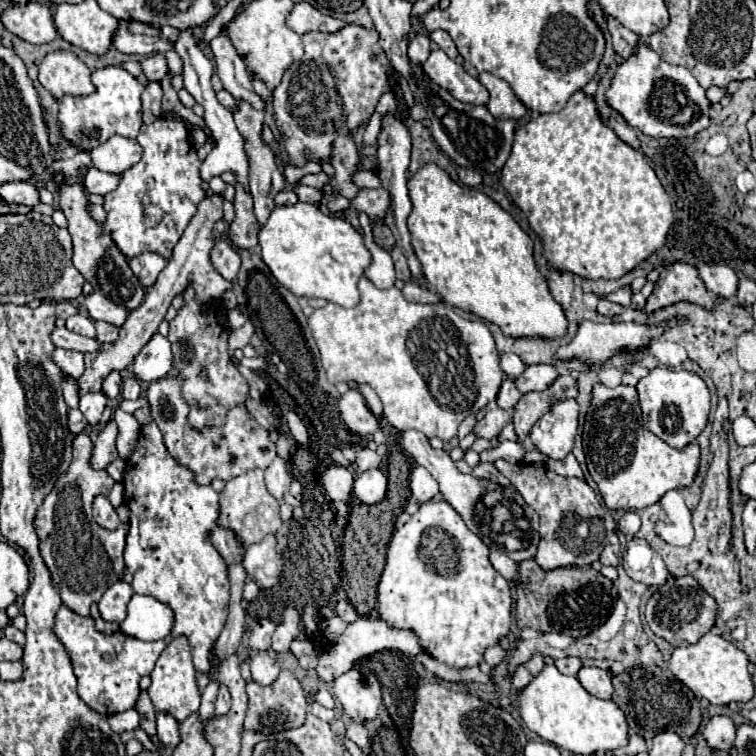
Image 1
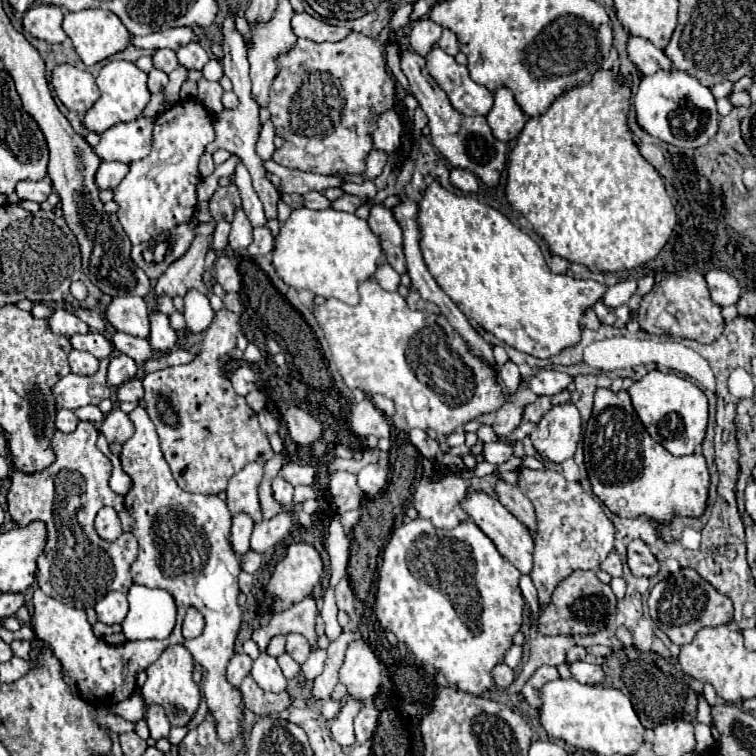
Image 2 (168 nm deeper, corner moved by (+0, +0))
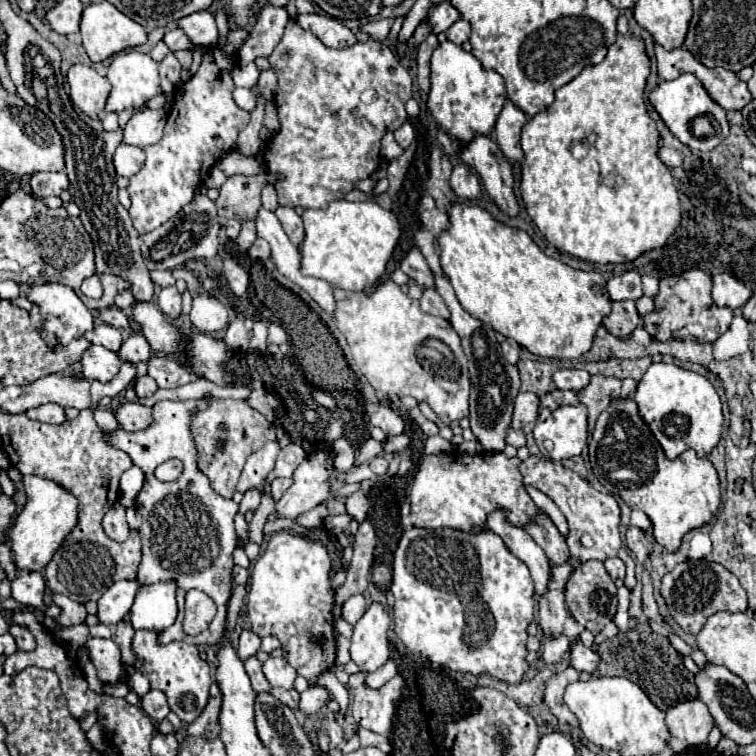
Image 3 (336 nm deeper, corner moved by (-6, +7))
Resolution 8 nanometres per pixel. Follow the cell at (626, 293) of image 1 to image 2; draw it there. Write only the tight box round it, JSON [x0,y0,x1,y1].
[418,182,608,358]

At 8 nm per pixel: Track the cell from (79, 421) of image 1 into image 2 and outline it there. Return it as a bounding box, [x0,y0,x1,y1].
[54,410,78,432]

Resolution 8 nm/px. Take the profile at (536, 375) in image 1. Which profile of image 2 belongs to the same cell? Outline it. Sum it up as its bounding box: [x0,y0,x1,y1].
[530,370,572,396]

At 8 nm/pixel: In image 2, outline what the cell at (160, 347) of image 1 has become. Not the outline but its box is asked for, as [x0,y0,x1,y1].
[148,312,176,352]

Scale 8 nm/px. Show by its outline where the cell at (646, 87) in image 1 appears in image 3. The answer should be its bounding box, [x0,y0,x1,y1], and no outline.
[650,73,728,151]

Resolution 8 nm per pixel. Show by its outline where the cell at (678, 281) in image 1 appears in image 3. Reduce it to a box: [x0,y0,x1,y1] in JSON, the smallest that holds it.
[642,269,734,343]

